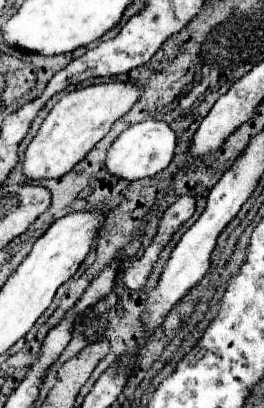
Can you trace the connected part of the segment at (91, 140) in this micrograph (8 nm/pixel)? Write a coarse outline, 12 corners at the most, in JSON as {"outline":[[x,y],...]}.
{"outline":[[139,83],[67,93],[31,139],[23,175],[69,173],[139,99]]}

